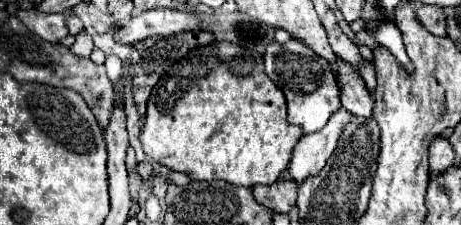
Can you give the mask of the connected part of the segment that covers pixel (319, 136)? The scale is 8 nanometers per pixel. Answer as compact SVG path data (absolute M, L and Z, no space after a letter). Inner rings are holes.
M339 109L331 115L323 131L303 135L293 149L287 175L297 183L305 181L309 175L317 175L327 163L329 155L333 155L337 139L345 129L345 123L349 123L349 119L353 119L353 113L349 113L347 109Z

